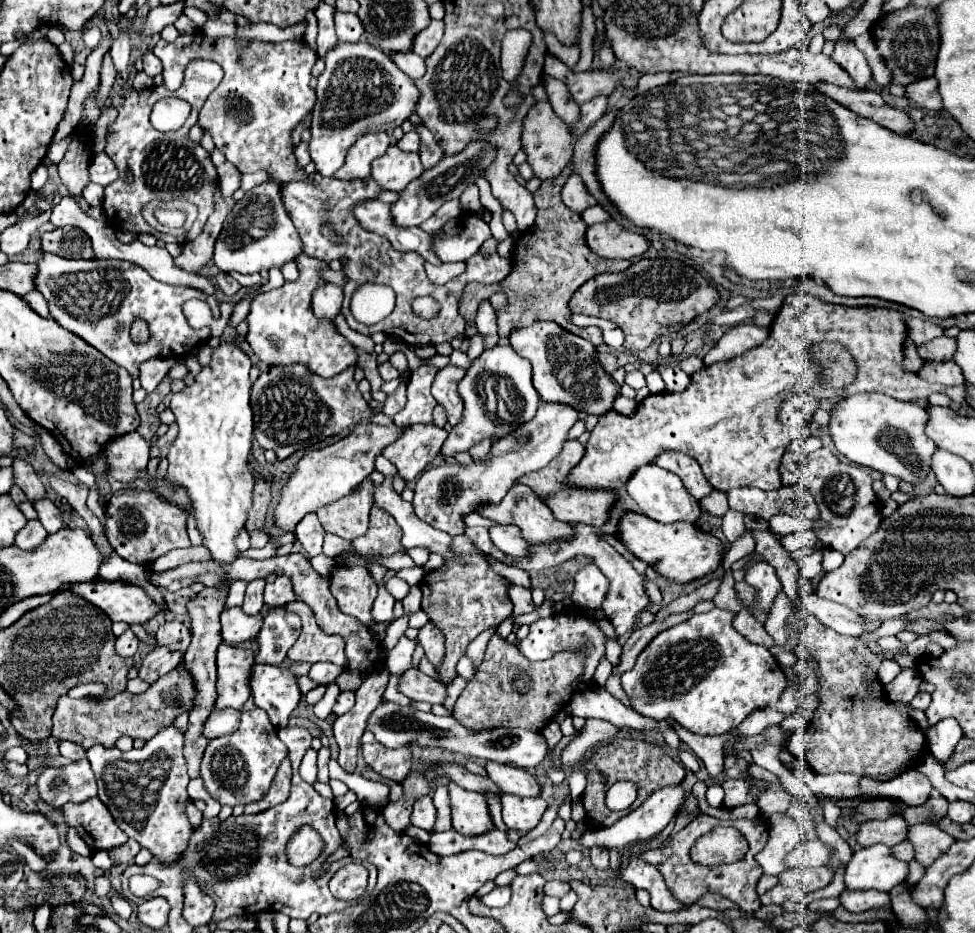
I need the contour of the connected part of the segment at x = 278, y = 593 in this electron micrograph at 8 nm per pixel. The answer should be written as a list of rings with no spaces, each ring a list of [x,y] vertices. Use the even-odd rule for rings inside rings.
[[[279,575],[273,583],[267,583],[263,601],[265,601],[267,607],[279,607],[279,605],[287,605],[291,601],[297,601],[291,579],[285,577],[285,575]]]

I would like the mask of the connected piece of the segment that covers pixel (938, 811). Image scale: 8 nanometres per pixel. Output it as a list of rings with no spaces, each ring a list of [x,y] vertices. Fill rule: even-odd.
[[[933,791],[931,799],[922,805],[921,808],[909,807],[903,813],[903,817],[909,826],[917,825],[917,823],[931,823],[945,817],[947,815],[949,802],[945,797],[941,797],[939,791]]]

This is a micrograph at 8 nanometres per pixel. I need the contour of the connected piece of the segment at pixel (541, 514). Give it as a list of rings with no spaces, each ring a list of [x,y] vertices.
[[[513,485],[509,493],[503,497],[501,505],[487,505],[485,509],[477,509],[483,517],[489,517],[501,525],[517,525],[523,531],[523,537],[527,537],[529,543],[533,545],[543,545],[543,543],[557,543],[557,541],[569,541],[573,537],[573,529],[569,523],[557,521],[551,513],[551,509],[527,487],[527,485]]]

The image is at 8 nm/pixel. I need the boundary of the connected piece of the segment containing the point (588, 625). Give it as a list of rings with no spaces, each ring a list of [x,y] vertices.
[[[577,611],[569,613],[569,615],[551,615],[547,619],[537,619],[529,625],[529,635],[523,641],[517,641],[519,651],[529,659],[529,661],[543,661],[553,657],[559,651],[575,651],[573,647],[581,647],[581,651],[585,651],[585,665],[583,665],[583,675],[577,679],[577,689],[587,687],[593,679],[593,673],[599,665],[599,659],[605,655],[605,647],[603,647],[605,635],[585,617],[581,617]]]

